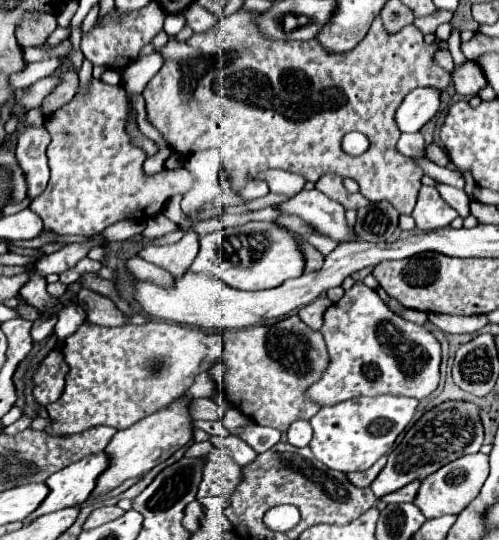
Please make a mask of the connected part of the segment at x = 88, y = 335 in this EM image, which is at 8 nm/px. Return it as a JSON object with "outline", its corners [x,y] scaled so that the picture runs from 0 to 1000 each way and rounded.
{"outline":[[[295,596],[283,604],[251,600],[251,604],[230,604],[230,607],[166,600],[146,622],[130,630],[126,659],[142,685],[130,700],[134,711],[130,711],[126,733],[114,744],[94,748],[98,774],[106,774],[110,781],[106,789],[90,796],[102,804],[150,804],[150,800],[166,800],[170,793],[186,793],[198,785],[246,796],[279,781],[295,767],[307,767],[339,752],[343,741],[363,737],[387,711],[387,700],[399,689],[419,685],[423,674],[443,663],[443,652],[447,652],[447,637],[443,637],[439,619],[411,619],[371,600]]]}

